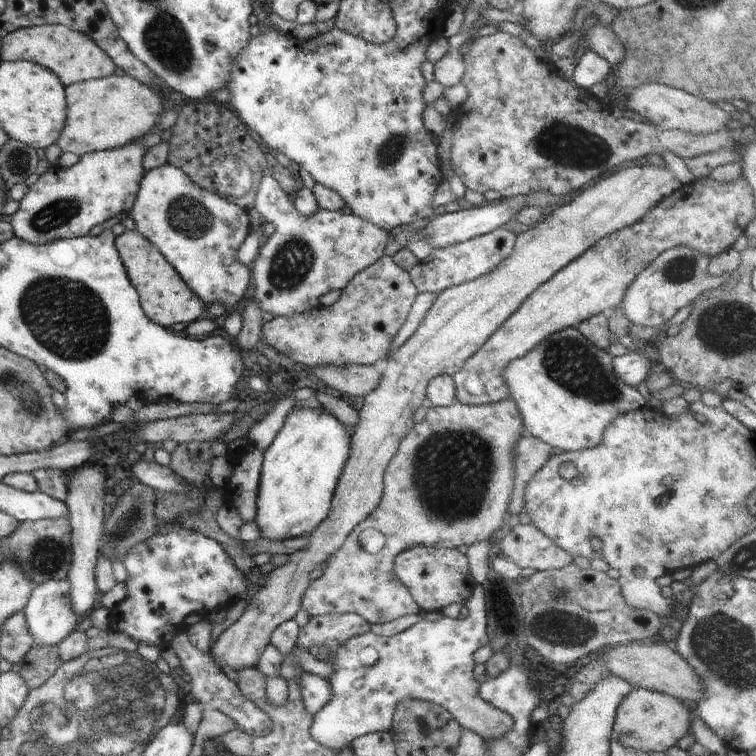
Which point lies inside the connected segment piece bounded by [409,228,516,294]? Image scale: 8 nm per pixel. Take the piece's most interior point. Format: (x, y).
(458, 264)

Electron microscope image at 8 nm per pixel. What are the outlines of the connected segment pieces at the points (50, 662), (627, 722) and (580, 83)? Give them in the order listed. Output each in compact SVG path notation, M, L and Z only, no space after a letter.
M33 645L20 662L19 675L31 689L42 686L62 664L58 645Z
M633 688L618 705L613 724L614 735L629 749L645 753L664 753L678 744L691 728L691 706L679 698L645 689Z
M583 49L576 59L574 82L578 87L588 90L597 82L607 78L614 65L613 59L602 54Z

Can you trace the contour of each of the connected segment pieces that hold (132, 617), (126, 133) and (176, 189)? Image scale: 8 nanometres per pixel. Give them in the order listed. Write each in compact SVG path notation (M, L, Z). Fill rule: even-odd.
M176 523L169 527L167 535L156 533L147 542L132 544L132 550L122 560L128 572L128 578L125 580L127 594L125 599L111 611L108 628L124 633L137 643L146 642L156 646L166 642L170 644L176 632L185 627L183 620L188 614L199 614L207 618L210 613L230 609L235 602L249 596L250 585L243 572L224 552L223 546L207 535L189 531Z
M110 75L101 79L88 79L65 87L67 115L65 125L55 144L63 153L75 154L78 158L83 154L112 150L133 140L144 138L151 128L157 124L163 114L160 99L144 83L131 76Z
M167 162L150 169L141 178L130 213L135 222L135 229L164 255L188 288L204 302L203 308L208 308L213 303L221 303L228 311L227 316L243 306L242 300L252 286L251 269L236 259L236 251L251 230L248 210L244 210L232 199L218 192L201 189L180 168Z

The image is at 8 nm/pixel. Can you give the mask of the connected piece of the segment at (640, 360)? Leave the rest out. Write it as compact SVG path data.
M636 350L612 359L614 374L634 388L638 388L639 384L647 380L647 376L652 372L651 364L652 362L644 358L642 354L638 354Z

